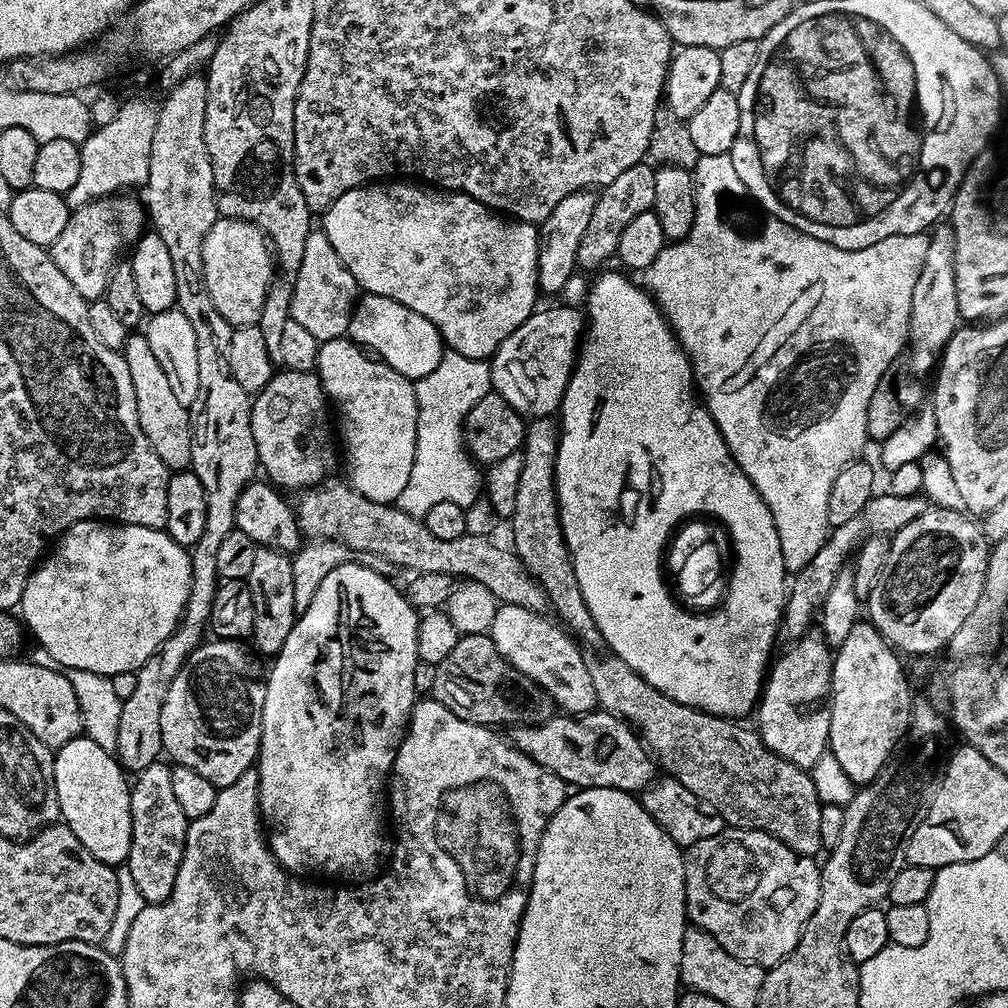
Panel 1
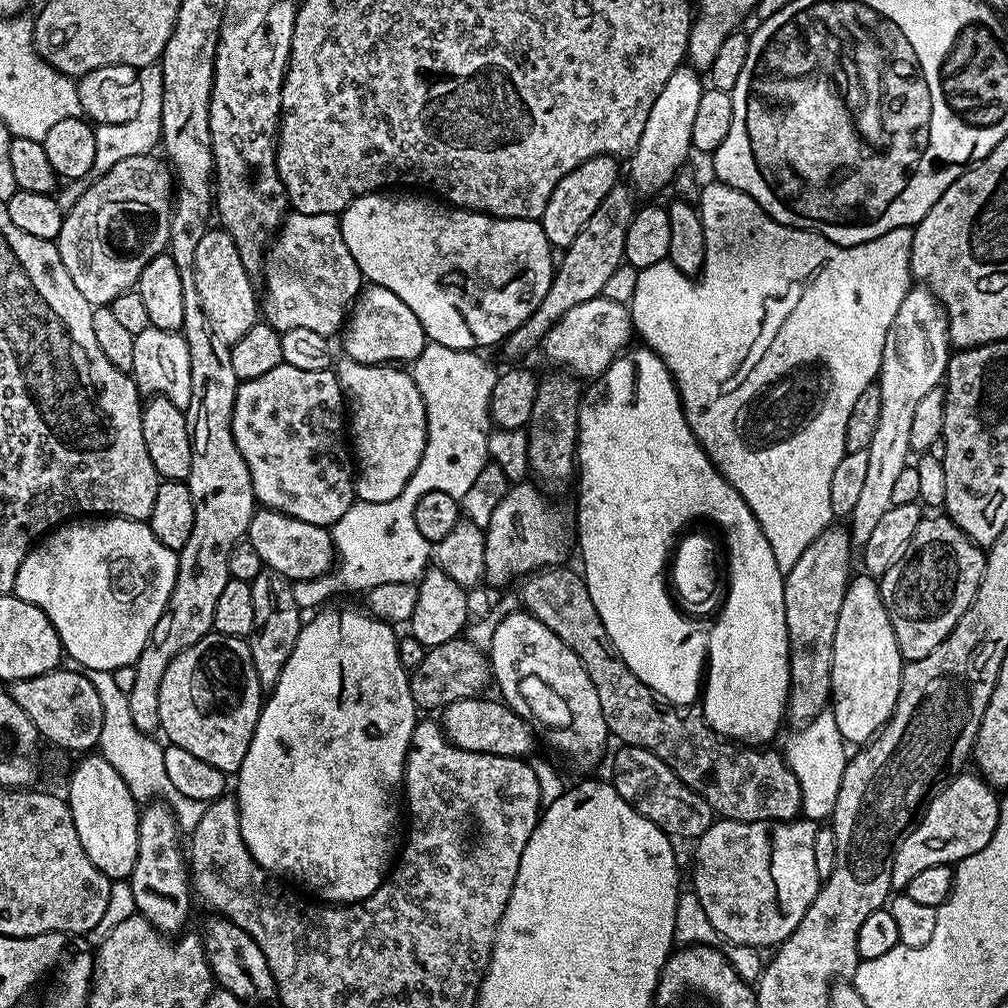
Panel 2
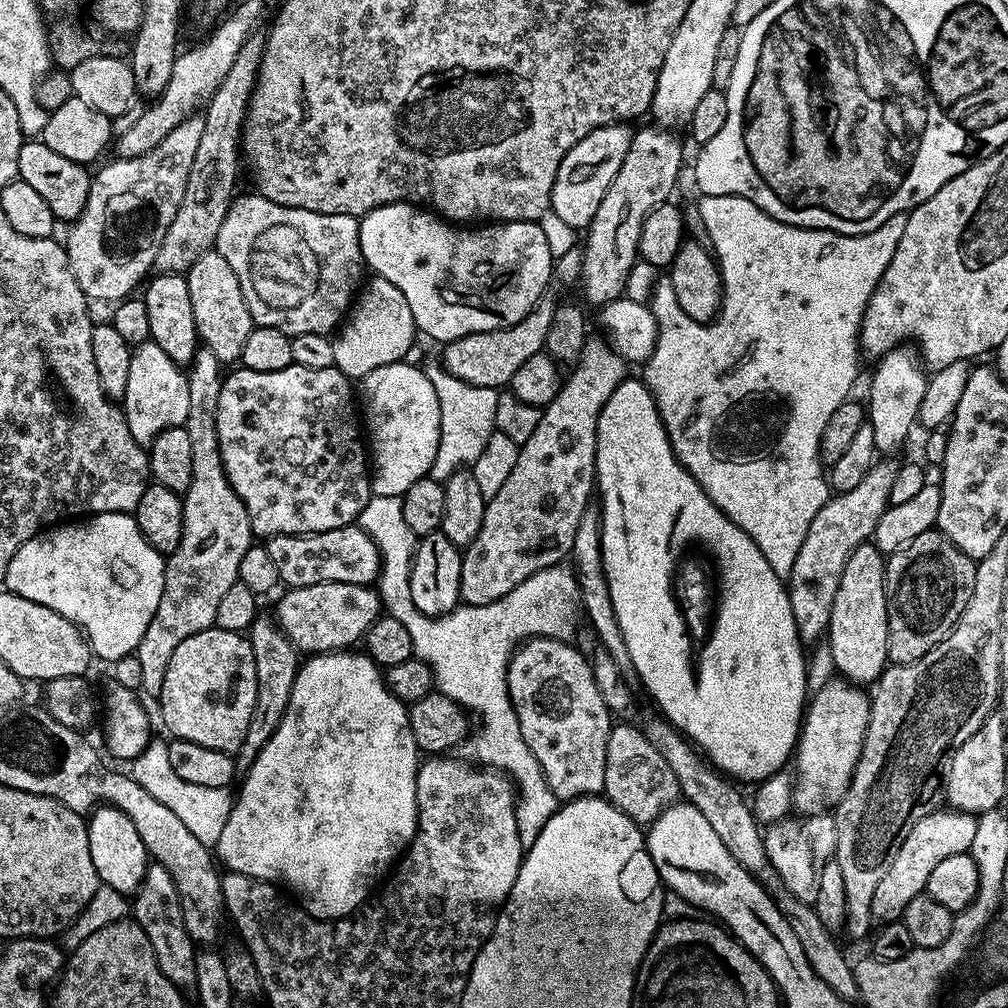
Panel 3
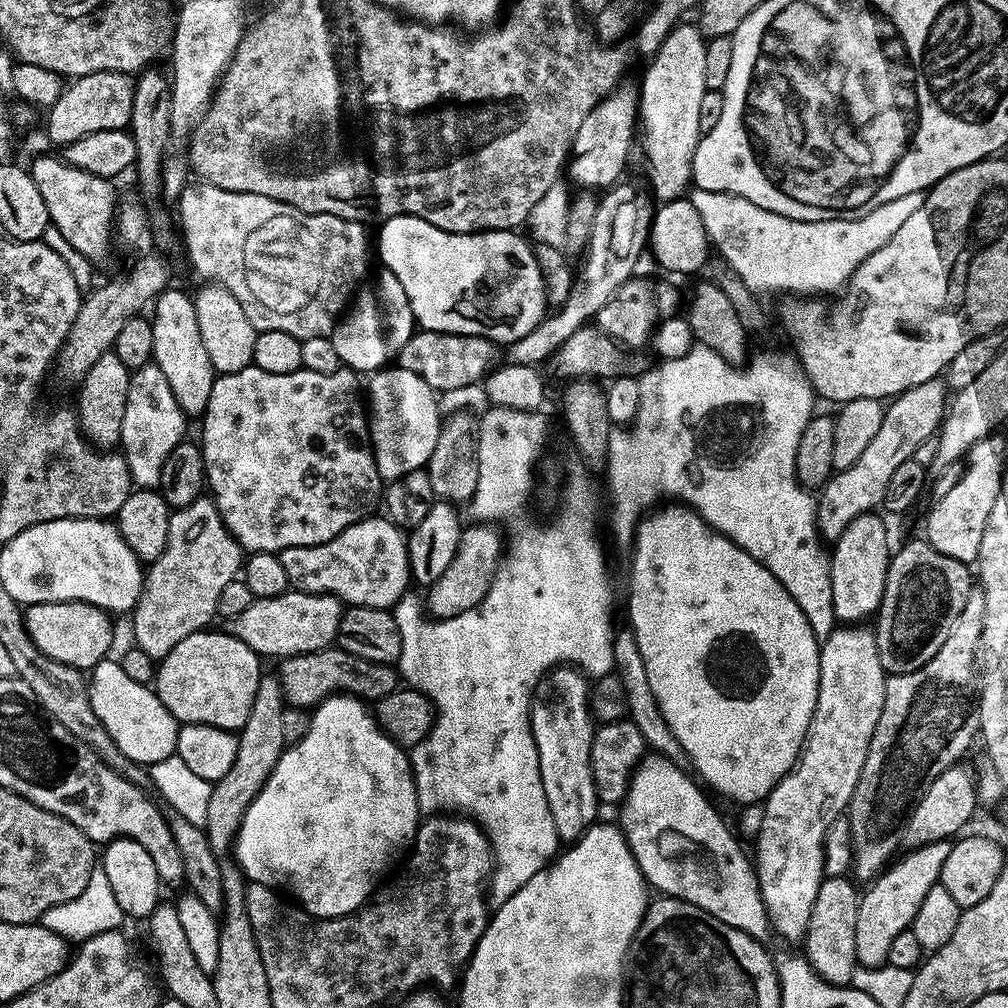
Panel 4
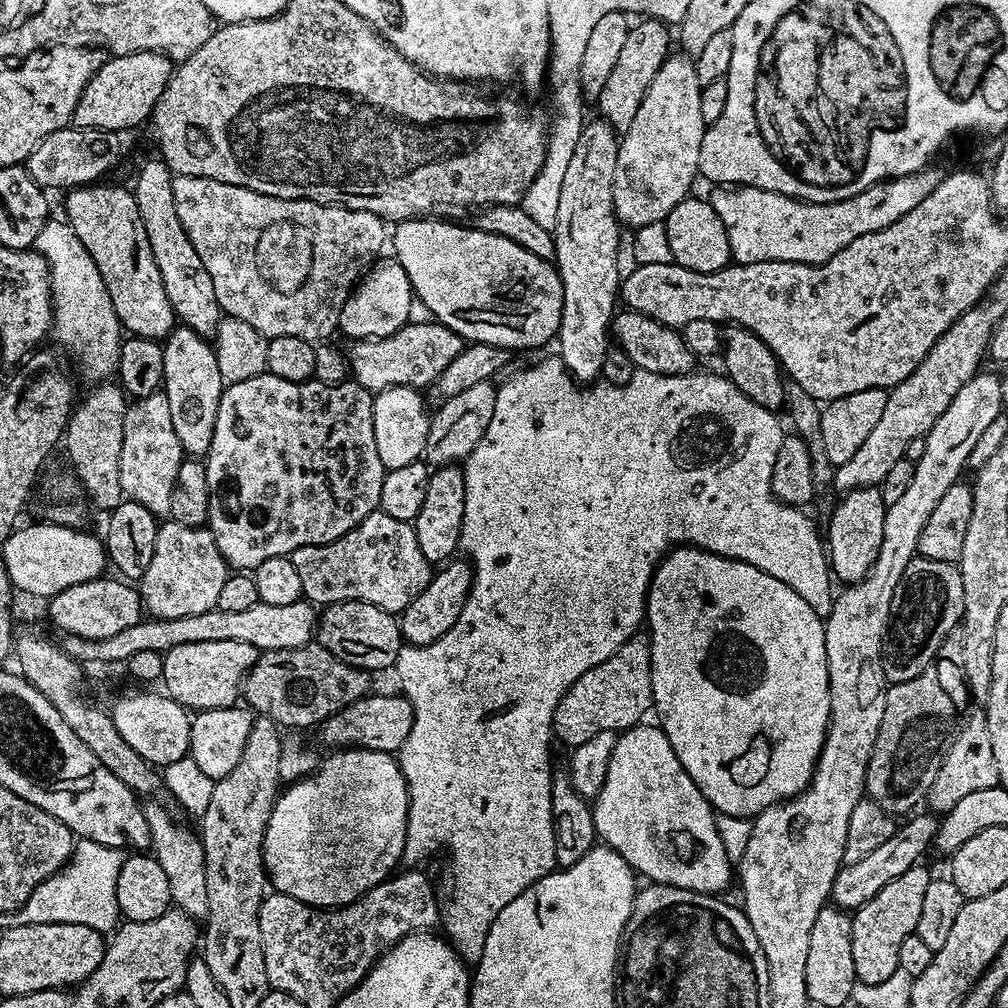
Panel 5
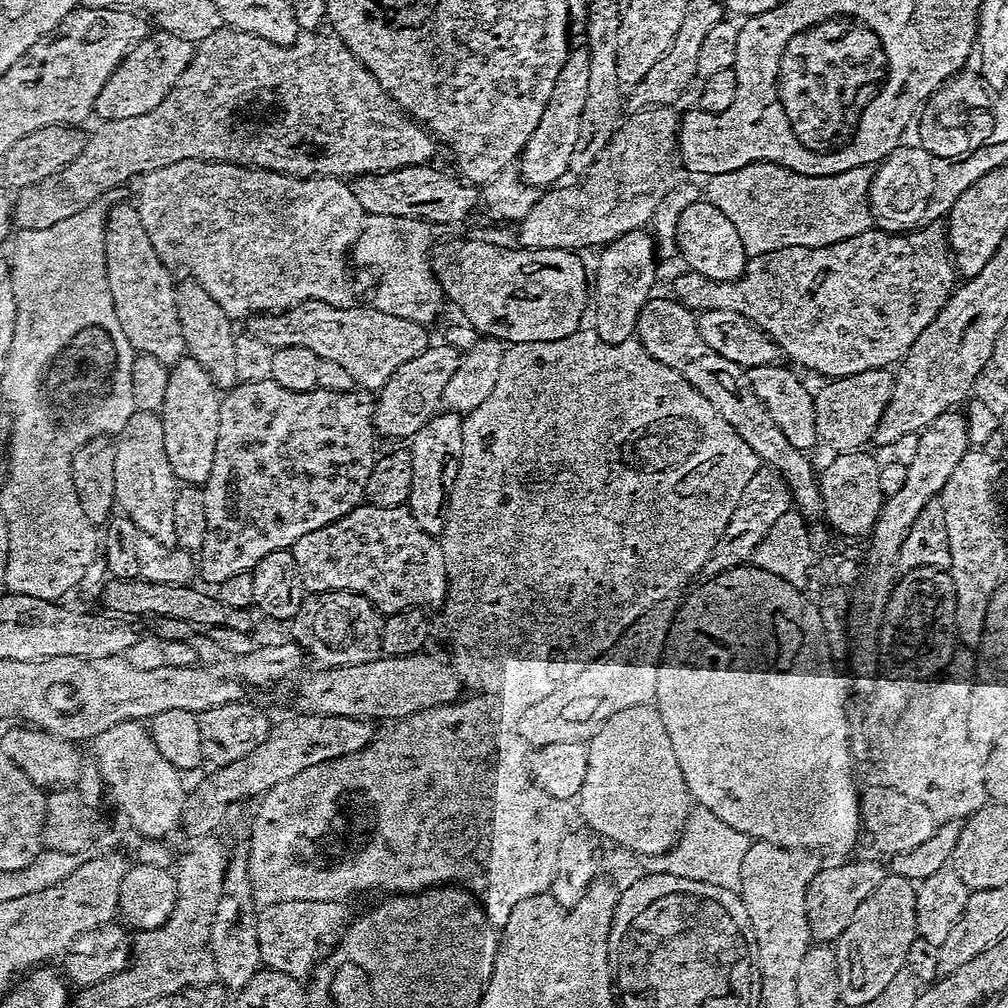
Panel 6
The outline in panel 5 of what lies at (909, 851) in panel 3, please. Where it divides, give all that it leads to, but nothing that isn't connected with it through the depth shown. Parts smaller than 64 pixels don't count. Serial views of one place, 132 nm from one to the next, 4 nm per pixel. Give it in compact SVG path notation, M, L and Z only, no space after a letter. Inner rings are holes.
M924 866L906 870L906 874L894 878L890 886L882 886L882 890L878 890L870 902L855 909L852 916L852 945L854 970L859 983L886 982L890 974L899 970L898 950L902 947L902 941L915 933L918 914L922 914L922 894L926 894L929 879L930 873Z

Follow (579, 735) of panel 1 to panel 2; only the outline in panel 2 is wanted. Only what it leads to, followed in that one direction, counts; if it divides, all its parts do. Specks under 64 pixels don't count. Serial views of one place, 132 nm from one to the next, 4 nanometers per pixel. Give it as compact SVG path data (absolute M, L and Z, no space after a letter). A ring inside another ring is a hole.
M480 696L464 698L462 702L450 702L450 706L442 709L438 723L446 739L462 750L485 752L495 756L528 758L532 747L538 744L538 736L532 725L518 714L514 714L514 710L510 710L503 700L484 699L488 698Z

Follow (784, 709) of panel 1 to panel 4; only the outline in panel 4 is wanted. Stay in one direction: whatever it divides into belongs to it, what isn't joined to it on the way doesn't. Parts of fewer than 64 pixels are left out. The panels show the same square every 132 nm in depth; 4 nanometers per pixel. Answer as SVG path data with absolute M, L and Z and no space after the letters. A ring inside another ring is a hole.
M940 378L930 382L922 382L922 386L908 388L885 407L882 427L879 428L878 434L874 434L874 439L871 440L870 446L866 446L866 451L858 458L858 462L854 462L854 466L850 466L846 470L829 476L827 484L819 489L816 500L816 530L825 541L839 540L842 530L846 526L850 526L850 522L854 522L854 518L879 509L883 505L886 485L890 483L894 470L898 470L898 466L902 466L902 462L911 460L915 450L922 442L925 442L926 438L939 433L940 425L943 424L949 407L950 389L947 383Z

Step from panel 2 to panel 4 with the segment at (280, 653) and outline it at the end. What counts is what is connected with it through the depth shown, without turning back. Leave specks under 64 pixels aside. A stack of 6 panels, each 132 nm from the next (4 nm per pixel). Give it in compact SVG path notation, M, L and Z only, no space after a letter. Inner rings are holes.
M261 675L258 682L258 694L251 698L250 718L246 718L244 727L239 729L238 754L234 758L234 766L226 774L226 778L215 781L210 794L210 807L206 814L206 822L203 830L208 836L209 844L217 854L233 851L236 835L242 826L242 818L248 810L254 798L262 790L266 778L274 770L278 758L286 747L284 740L284 695L280 685L279 675Z

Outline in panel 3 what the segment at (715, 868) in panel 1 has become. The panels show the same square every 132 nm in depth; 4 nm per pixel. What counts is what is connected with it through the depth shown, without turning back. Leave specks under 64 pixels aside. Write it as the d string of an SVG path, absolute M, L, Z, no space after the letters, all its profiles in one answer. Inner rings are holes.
M832 814L805 816L803 819L785 818L778 824L767 825L764 849L771 871L780 875L783 887L804 904L815 905L818 898L818 878L836 854L836 818Z

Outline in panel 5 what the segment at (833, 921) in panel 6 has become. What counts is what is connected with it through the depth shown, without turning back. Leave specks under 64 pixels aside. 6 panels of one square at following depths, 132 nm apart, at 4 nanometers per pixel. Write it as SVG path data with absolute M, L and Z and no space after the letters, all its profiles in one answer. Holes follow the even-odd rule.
M913 815L908 818L913 820L901 823L895 834L886 838L882 846L878 846L878 850L870 850L870 854L866 854L866 858L861 858L859 862L841 866L832 883L831 903L845 910L861 908L866 902L870 902L870 898L874 898L874 894L878 894L878 890L882 890L882 886L890 886L894 878L899 878L901 874L906 874L906 870L917 867L923 861L920 859L923 858L924 851L933 847L936 831L939 830L939 819L935 815L927 815Z

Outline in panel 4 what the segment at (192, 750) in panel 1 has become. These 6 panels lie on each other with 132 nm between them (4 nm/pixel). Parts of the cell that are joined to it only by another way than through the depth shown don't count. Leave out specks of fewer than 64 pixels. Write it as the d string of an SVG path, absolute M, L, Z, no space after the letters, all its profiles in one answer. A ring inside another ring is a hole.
M205 630L182 638L170 654L159 661L154 681L156 696L181 724L209 724L229 730L244 727L250 718L251 698L258 694L261 657L246 642L224 632ZM241 696L244 700L236 700Z

